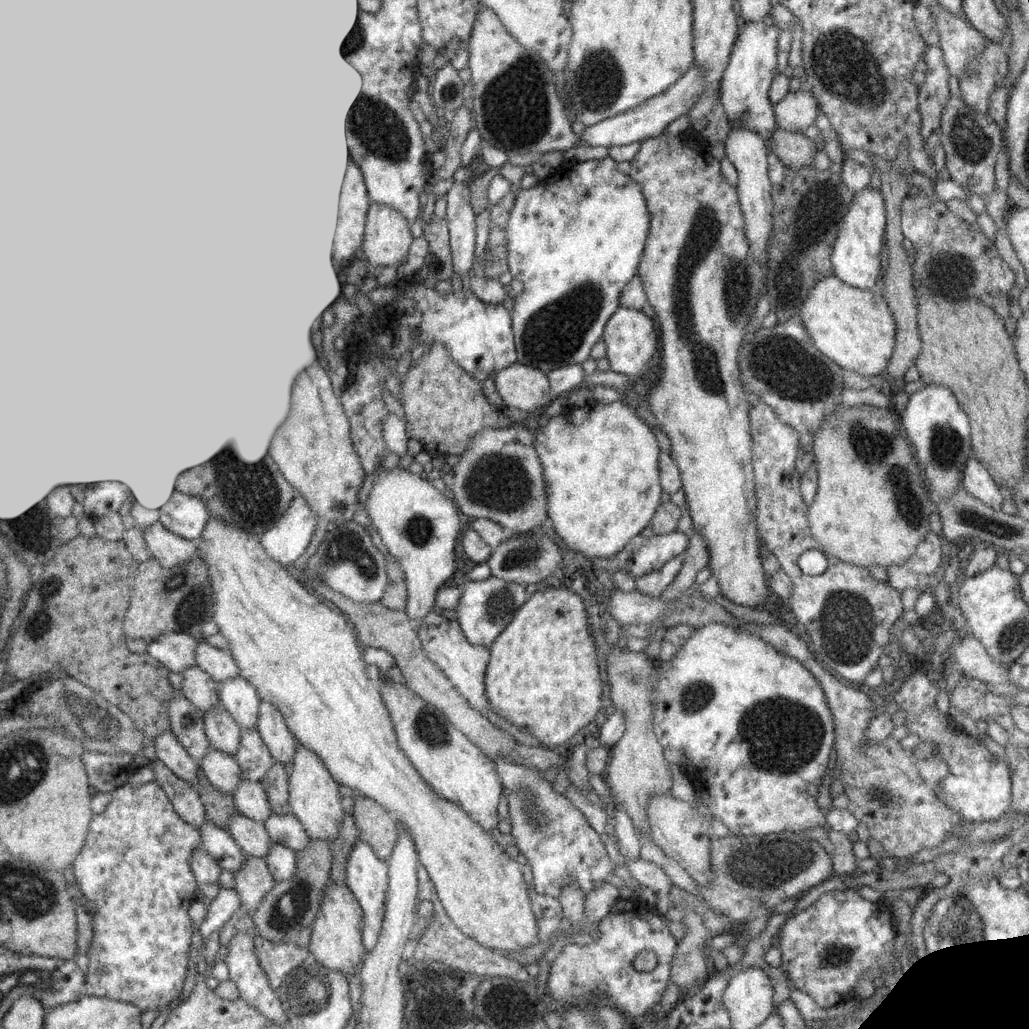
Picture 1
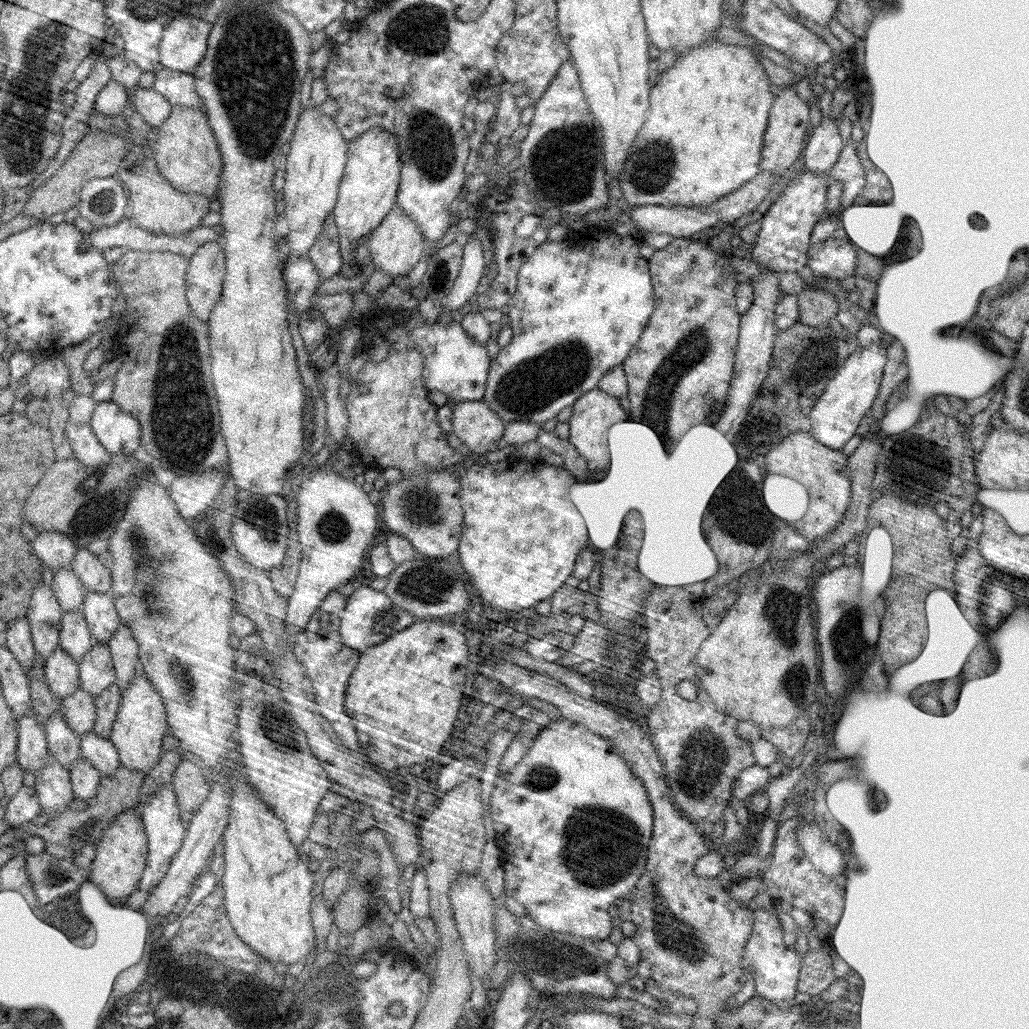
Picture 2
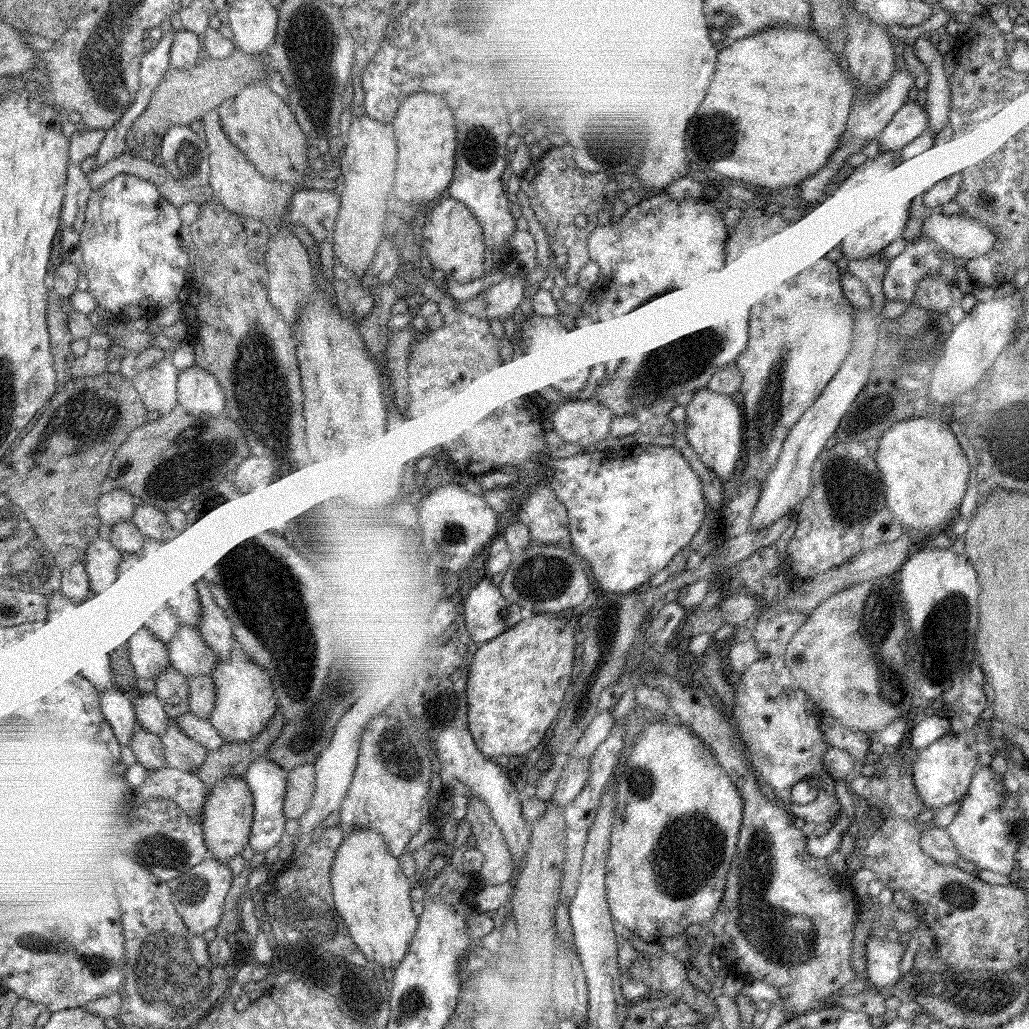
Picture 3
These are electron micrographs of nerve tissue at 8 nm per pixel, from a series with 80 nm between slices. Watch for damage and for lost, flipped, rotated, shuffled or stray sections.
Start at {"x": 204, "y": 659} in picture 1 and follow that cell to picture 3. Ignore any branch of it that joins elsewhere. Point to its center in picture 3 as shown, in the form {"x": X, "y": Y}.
{"x": 151, "y": 521}

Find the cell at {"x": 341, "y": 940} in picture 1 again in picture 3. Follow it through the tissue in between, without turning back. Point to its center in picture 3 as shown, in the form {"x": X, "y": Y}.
{"x": 227, "y": 819}

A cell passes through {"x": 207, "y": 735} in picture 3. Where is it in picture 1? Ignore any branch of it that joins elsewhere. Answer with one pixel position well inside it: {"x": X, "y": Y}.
{"x": 285, "y": 829}

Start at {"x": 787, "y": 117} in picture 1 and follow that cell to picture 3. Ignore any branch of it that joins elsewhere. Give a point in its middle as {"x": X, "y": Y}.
{"x": 962, "y": 236}

